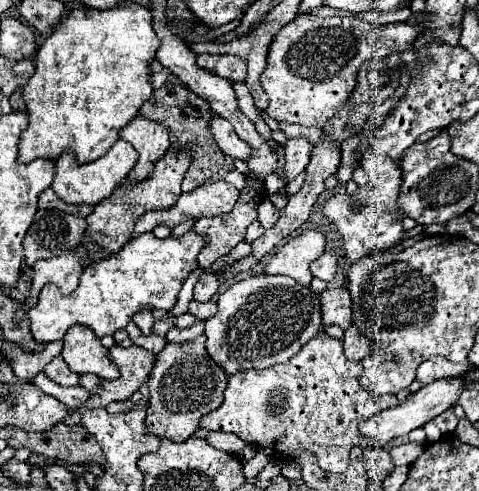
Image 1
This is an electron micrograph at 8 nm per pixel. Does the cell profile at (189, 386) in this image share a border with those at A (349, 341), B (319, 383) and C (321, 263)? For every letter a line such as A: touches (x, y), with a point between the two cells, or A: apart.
A: apart
B: touches (218, 407)
C: apart

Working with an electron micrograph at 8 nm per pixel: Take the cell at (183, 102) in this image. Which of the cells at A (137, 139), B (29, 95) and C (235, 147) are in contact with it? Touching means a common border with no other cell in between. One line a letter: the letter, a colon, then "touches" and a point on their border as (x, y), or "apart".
A: touches (162, 124)
B: touches (145, 101)
C: touches (213, 136)

